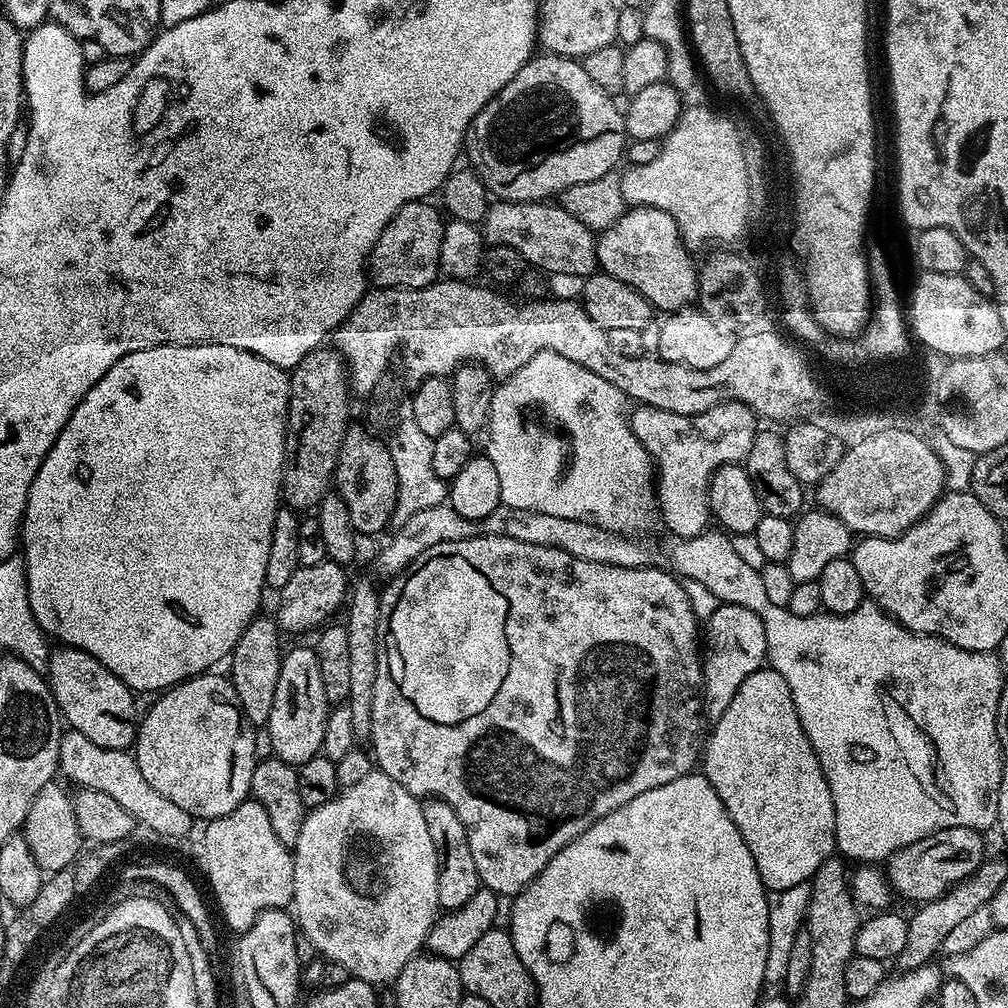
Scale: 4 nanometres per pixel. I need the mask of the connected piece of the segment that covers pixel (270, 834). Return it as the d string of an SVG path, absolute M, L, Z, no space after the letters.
M251 798L243 800L243 802L241 802L238 806L234 806L234 810L230 810L230 814L222 814L218 818L214 818L213 820L207 821L207 823L203 825L203 828L204 828L204 864L206 867L208 867L208 884L210 887L212 887L213 894L216 895L217 905L215 904L215 907L218 909L218 912L219 912L218 907L220 907L220 912L222 915L224 915L225 922L228 923L229 926L233 928L234 930L233 933L239 934L245 932L246 930L250 930L250 926L254 926L254 922L257 920L257 918L259 918L263 914L263 912L271 912L273 910L284 910L287 909L289 905L291 905L292 895L294 894L294 862L292 861L292 852L290 851L289 845L283 844L282 841L278 838L278 834L274 834L274 829L270 827L270 814L266 814L266 810L262 810L262 806L260 805L260 803L257 802L257 800Z

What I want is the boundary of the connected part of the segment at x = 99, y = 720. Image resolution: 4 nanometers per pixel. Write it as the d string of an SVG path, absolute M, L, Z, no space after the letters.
M60 646L49 655L46 679L52 687L52 693L56 699L56 705L60 707L63 723L71 731L78 734L86 734L94 746L106 746L110 750L128 750L135 745L136 729L138 727L138 712L136 716L136 700L131 688L128 688L98 658L86 654L81 648L71 646Z

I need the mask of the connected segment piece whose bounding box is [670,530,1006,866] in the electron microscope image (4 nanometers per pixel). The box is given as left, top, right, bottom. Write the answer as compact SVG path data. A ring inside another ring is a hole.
M706 530L700 536L677 539L675 541L676 549L672 552L671 571L679 574L684 580L702 582L702 586L706 586L706 590L710 590L710 594L714 594L720 599L721 604L746 606L746 610L754 610L754 614L758 614L758 618L762 618L762 626L766 626L767 663L778 674L782 674L782 678L786 678L786 686L794 698L794 710L798 710L798 722L802 722L802 730L806 730L806 738L810 738L810 746L814 746L814 754L818 758L818 762L822 766L822 774L830 786L836 815L836 852L849 861L851 861L850 859L860 860L856 862L872 866L877 862L887 861L888 857L893 856L898 850L902 850L938 830L947 828L995 829L998 818L998 790L1002 782L1002 766L1006 762L1005 753L1000 751L1000 735L996 732L998 702L1002 690L1006 686L1006 680L1004 680L1006 670L1000 664L999 655L996 652L962 650L958 646L946 642L941 636L923 636L921 632L912 632L909 628L903 628L895 618L871 602L860 604L858 610L845 616L831 614L799 616L788 608L774 606L774 602L770 602L770 598L766 598L766 589L762 587L760 568L752 565L748 560L743 560L736 553L735 546L731 544L733 541L723 531L712 531Z

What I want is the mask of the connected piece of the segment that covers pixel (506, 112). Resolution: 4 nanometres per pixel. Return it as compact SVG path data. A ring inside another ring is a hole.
M533 55L470 122L463 147L467 163L480 175L497 201L510 200L513 204L551 201L570 186L602 178L622 160L626 152L624 114L619 107L616 109L612 100L615 99L609 93L590 82L590 74L586 74L579 59Z

